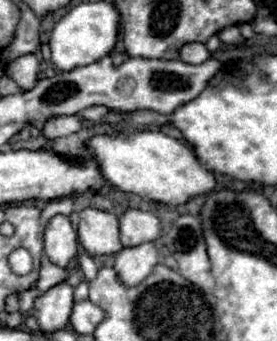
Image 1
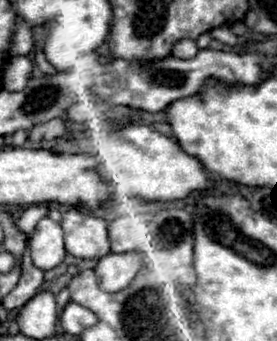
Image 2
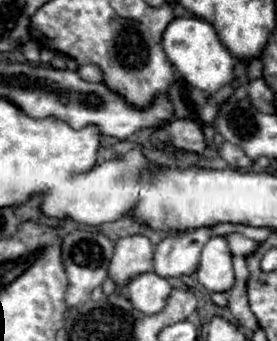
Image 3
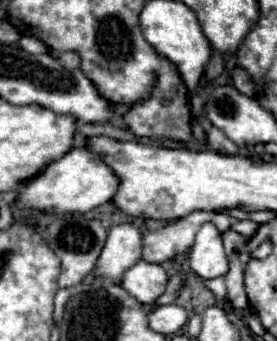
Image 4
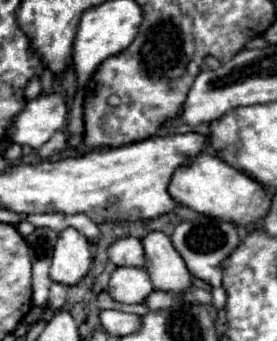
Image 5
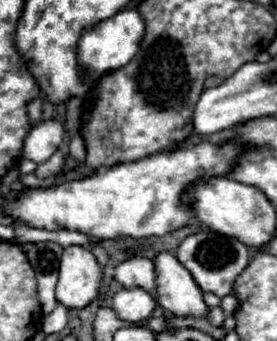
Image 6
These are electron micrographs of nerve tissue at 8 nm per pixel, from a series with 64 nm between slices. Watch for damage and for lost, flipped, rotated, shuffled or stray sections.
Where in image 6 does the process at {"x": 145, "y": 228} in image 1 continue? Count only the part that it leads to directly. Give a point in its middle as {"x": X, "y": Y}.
{"x": 178, "y": 294}

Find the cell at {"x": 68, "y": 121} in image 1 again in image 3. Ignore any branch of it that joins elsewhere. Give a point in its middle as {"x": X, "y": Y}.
{"x": 236, "y": 158}

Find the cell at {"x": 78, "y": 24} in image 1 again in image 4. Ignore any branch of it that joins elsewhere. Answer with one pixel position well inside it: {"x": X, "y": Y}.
{"x": 171, "y": 28}

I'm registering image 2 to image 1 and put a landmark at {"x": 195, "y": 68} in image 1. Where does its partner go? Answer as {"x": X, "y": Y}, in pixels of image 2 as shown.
{"x": 181, "y": 63}

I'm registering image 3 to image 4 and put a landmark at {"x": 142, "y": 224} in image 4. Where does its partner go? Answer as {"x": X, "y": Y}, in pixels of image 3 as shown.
{"x": 148, "y": 241}

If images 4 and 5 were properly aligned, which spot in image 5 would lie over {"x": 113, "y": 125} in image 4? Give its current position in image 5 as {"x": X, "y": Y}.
{"x": 163, "y": 125}

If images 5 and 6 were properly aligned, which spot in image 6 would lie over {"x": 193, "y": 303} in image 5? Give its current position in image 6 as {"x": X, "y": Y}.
{"x": 197, "y": 317}

